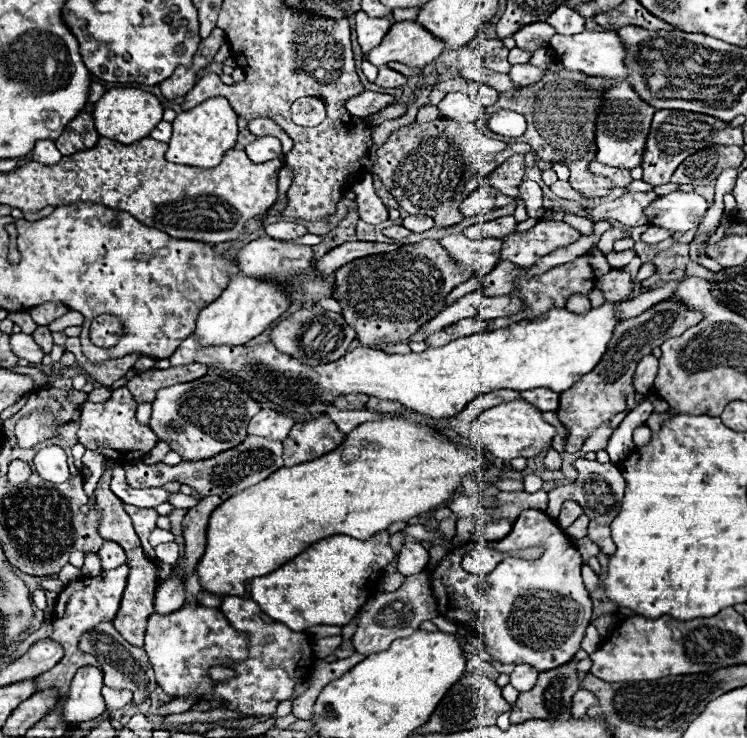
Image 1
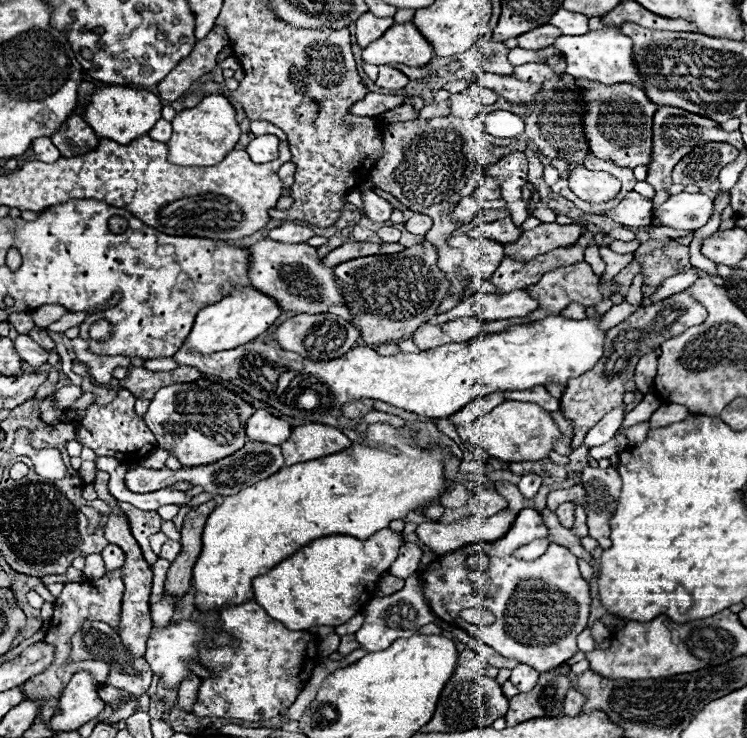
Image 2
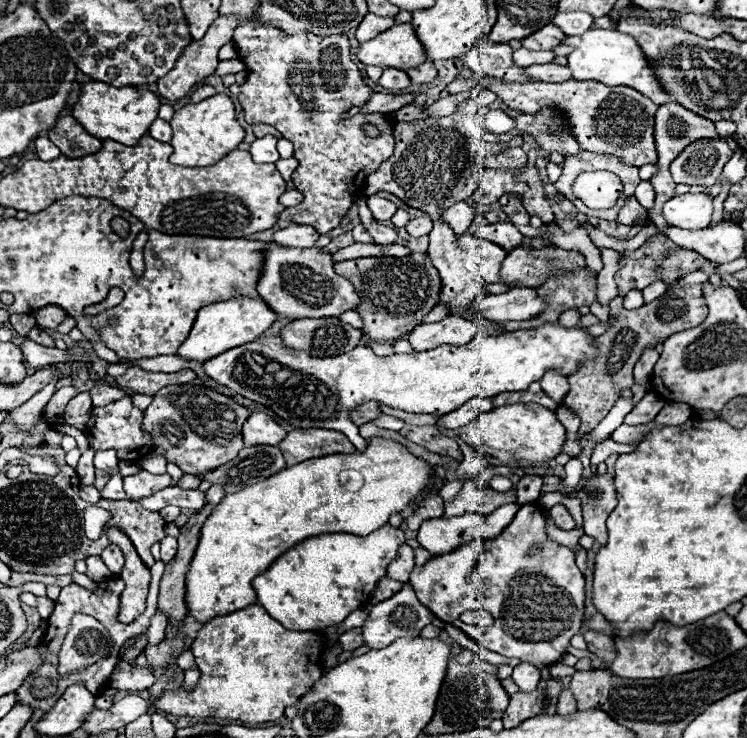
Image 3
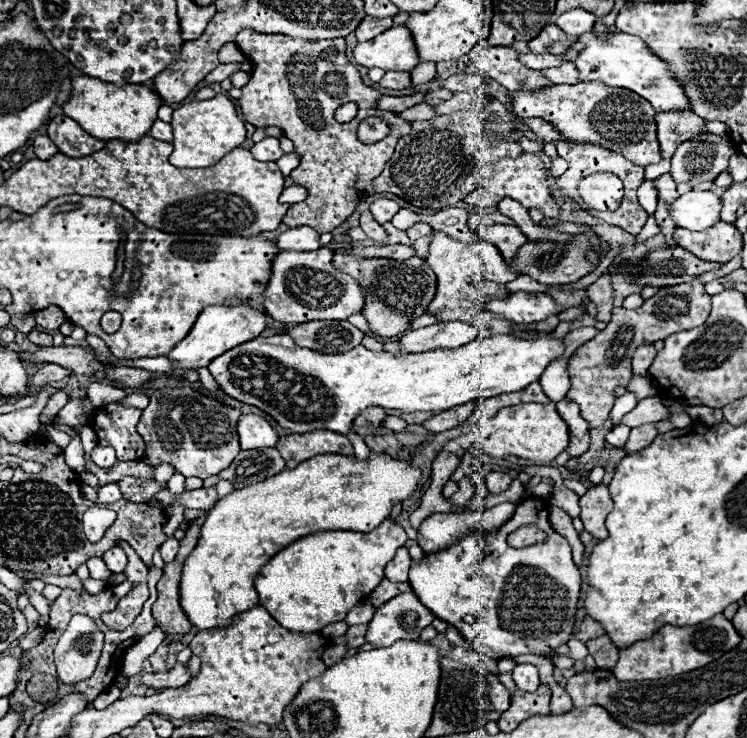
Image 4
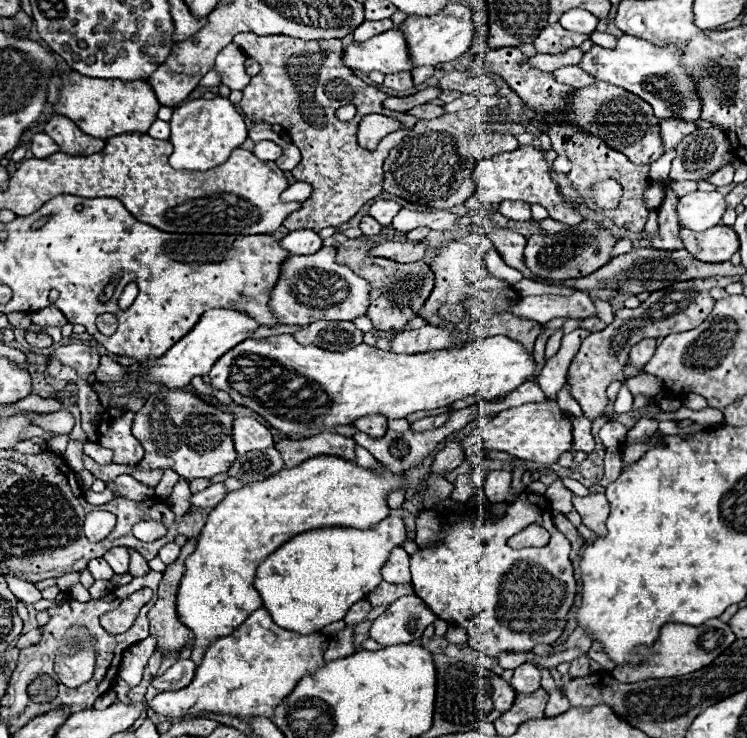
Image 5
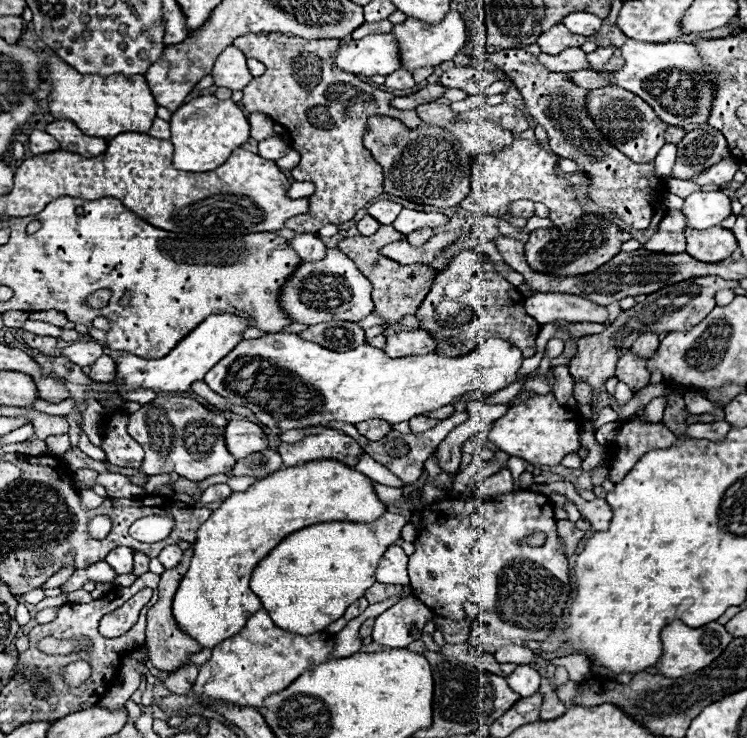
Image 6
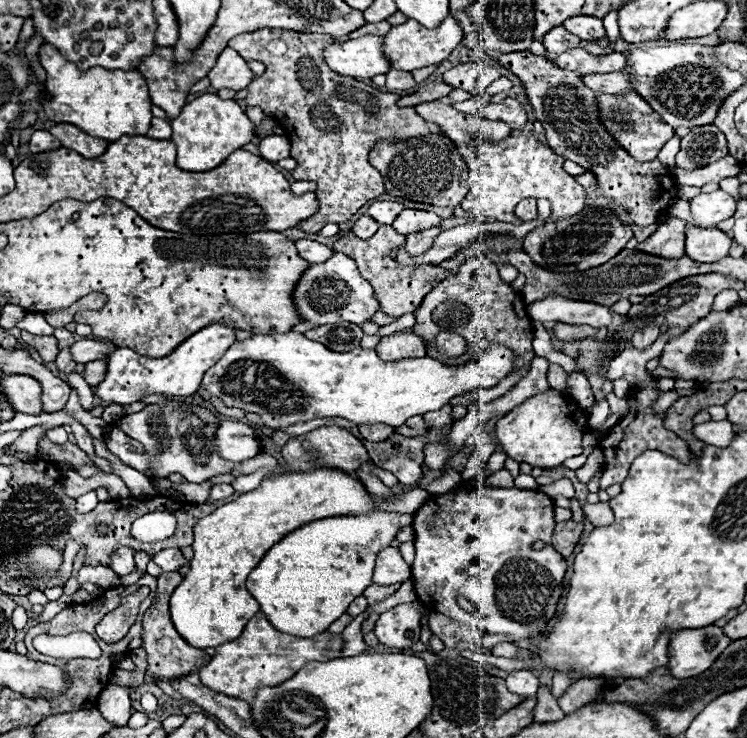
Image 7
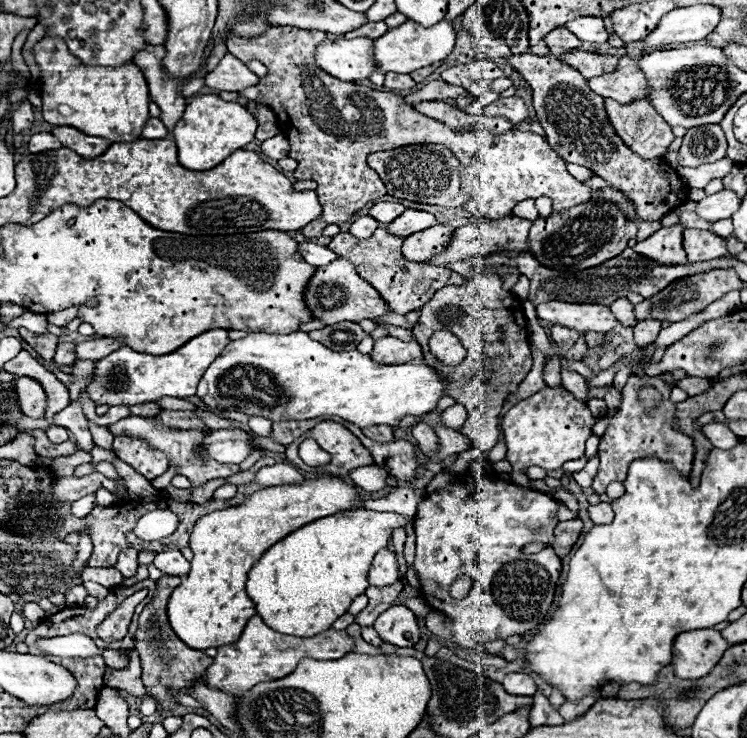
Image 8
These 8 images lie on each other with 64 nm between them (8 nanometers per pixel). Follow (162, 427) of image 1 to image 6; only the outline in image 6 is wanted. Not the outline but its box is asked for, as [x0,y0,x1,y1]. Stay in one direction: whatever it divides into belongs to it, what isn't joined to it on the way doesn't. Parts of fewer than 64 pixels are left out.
[128,392,236,482]

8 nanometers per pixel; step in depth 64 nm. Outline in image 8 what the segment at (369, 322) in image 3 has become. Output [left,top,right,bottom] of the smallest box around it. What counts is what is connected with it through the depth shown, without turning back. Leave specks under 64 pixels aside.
[328,224,464,314]

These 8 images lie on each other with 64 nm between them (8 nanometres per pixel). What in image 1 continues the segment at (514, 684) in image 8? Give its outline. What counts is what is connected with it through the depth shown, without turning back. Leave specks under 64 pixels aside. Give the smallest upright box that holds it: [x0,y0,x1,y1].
[510,664,538,692]

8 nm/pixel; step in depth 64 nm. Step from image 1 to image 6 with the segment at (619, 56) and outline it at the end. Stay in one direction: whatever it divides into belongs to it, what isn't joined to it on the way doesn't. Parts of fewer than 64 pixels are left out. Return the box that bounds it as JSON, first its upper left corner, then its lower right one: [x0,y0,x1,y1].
[586,38,716,126]

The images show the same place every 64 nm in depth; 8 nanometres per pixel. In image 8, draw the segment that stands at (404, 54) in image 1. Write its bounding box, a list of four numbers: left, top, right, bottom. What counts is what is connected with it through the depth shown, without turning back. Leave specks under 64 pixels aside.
[316,38,378,82]

